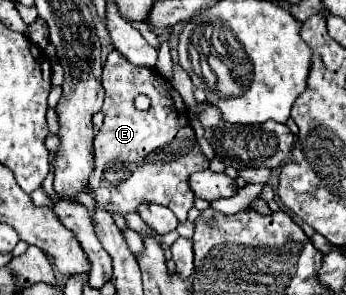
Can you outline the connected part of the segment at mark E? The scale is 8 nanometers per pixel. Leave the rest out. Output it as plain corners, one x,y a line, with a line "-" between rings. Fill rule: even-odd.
120,51
108,55
102,85
106,89
102,105
104,125
94,137
96,165
92,179
88,179
98,203
110,213
120,215
136,211
140,203
156,203
168,207
178,221
186,221
196,199
188,179
196,171
208,169
210,161
200,151
182,97
156,69
132,65
-
138,95
150,97
152,103
148,111
134,107

